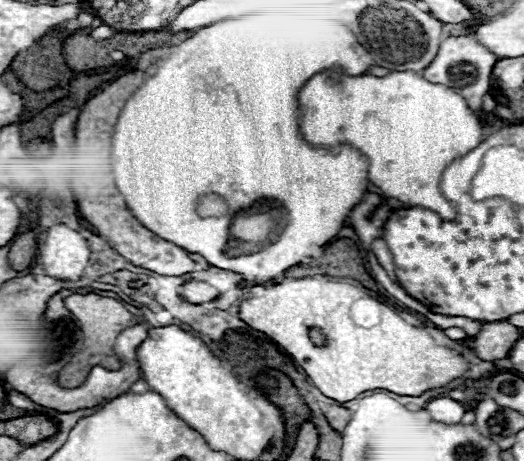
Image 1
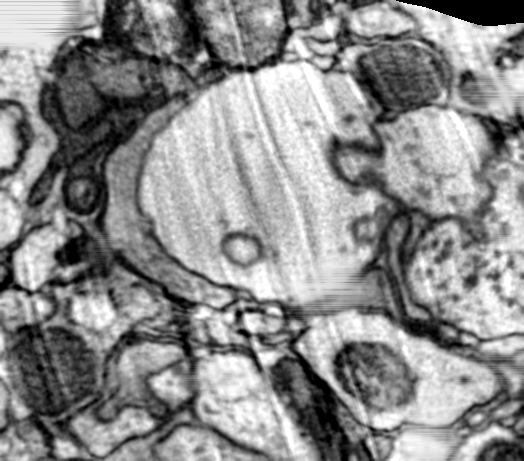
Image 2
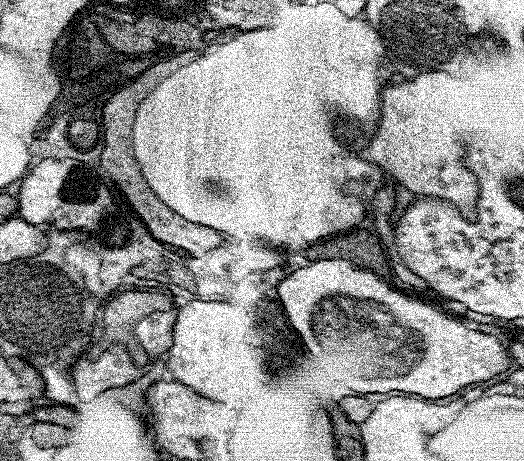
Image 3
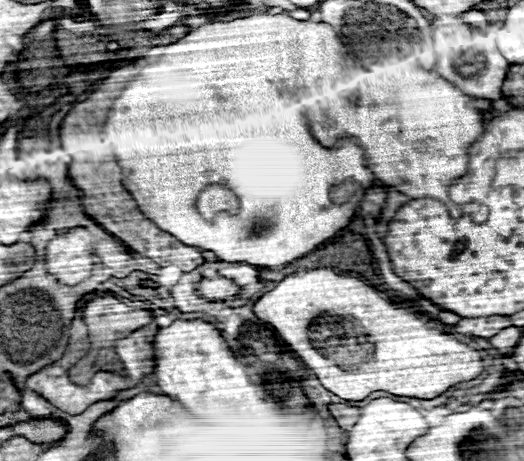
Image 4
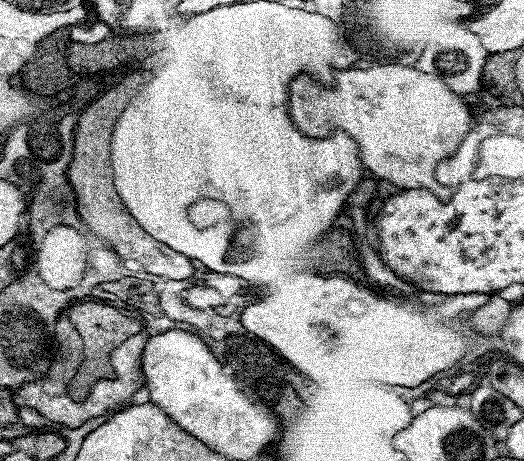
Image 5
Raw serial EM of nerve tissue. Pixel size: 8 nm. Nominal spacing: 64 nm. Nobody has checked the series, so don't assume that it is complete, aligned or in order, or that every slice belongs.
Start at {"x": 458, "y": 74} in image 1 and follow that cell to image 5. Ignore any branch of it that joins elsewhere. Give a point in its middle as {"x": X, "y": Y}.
{"x": 455, "y": 55}

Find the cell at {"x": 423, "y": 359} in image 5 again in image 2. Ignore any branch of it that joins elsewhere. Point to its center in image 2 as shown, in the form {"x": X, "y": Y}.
{"x": 444, "y": 388}

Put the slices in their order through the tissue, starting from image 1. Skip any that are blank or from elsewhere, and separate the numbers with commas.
1, 5, 4, 2, 3

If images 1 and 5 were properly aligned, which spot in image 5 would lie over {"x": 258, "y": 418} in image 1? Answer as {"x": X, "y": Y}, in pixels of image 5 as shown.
{"x": 257, "y": 422}

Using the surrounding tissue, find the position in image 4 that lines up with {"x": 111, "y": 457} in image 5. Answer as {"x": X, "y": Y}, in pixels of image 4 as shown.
{"x": 115, "y": 443}

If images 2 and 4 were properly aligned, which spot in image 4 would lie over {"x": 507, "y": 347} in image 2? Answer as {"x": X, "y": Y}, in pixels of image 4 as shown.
{"x": 489, "y": 326}

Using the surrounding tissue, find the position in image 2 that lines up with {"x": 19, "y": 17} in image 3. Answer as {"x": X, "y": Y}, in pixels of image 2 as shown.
{"x": 7, "y": 64}

